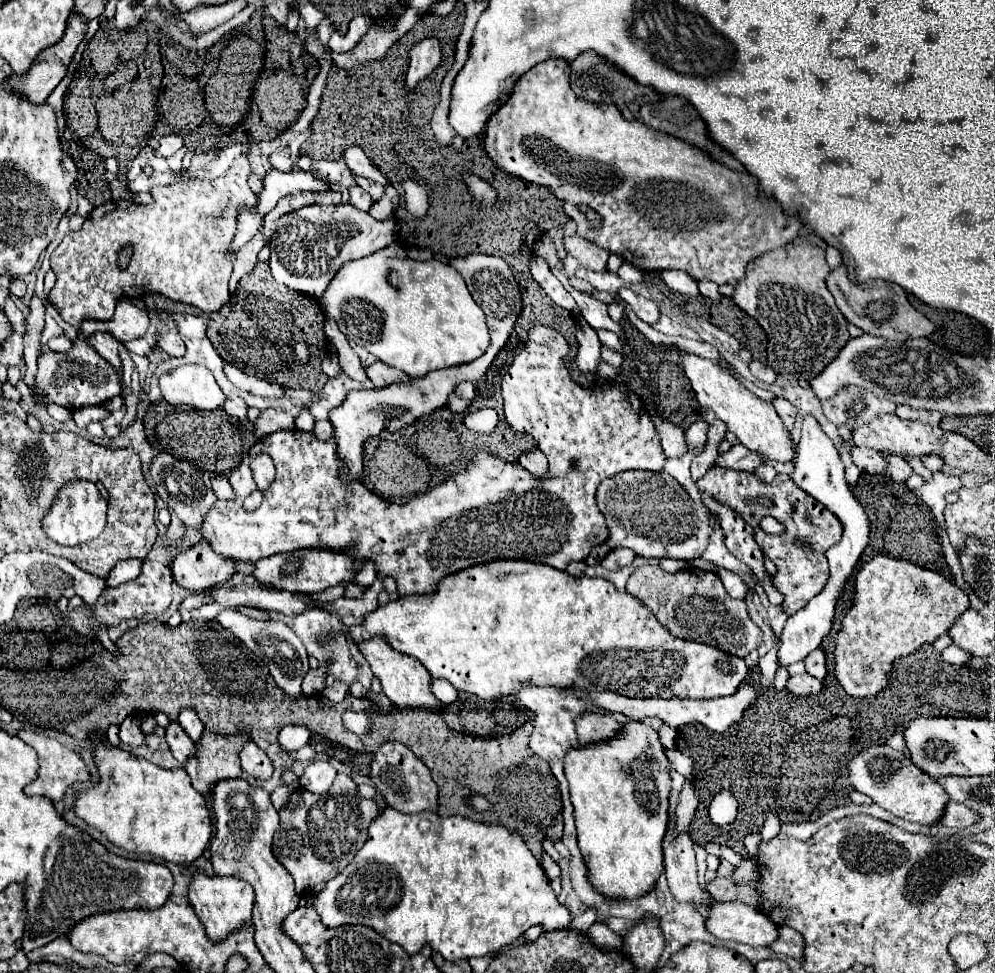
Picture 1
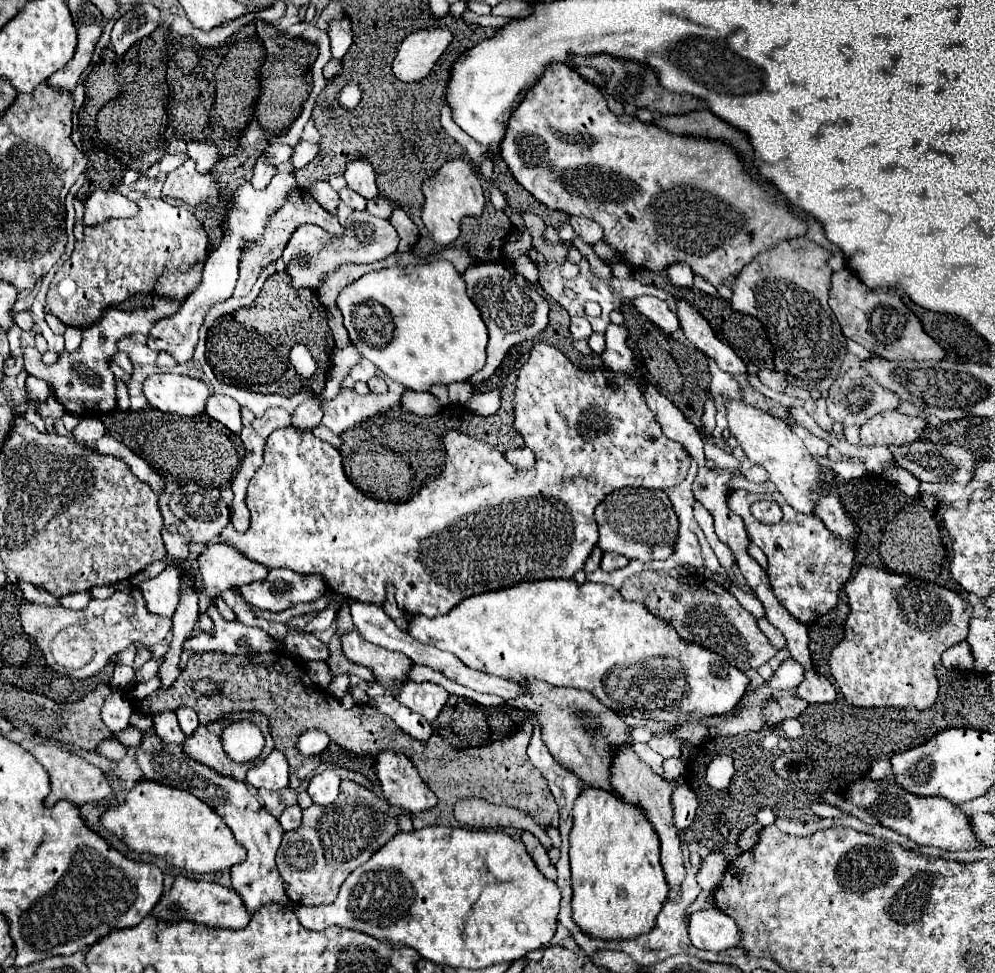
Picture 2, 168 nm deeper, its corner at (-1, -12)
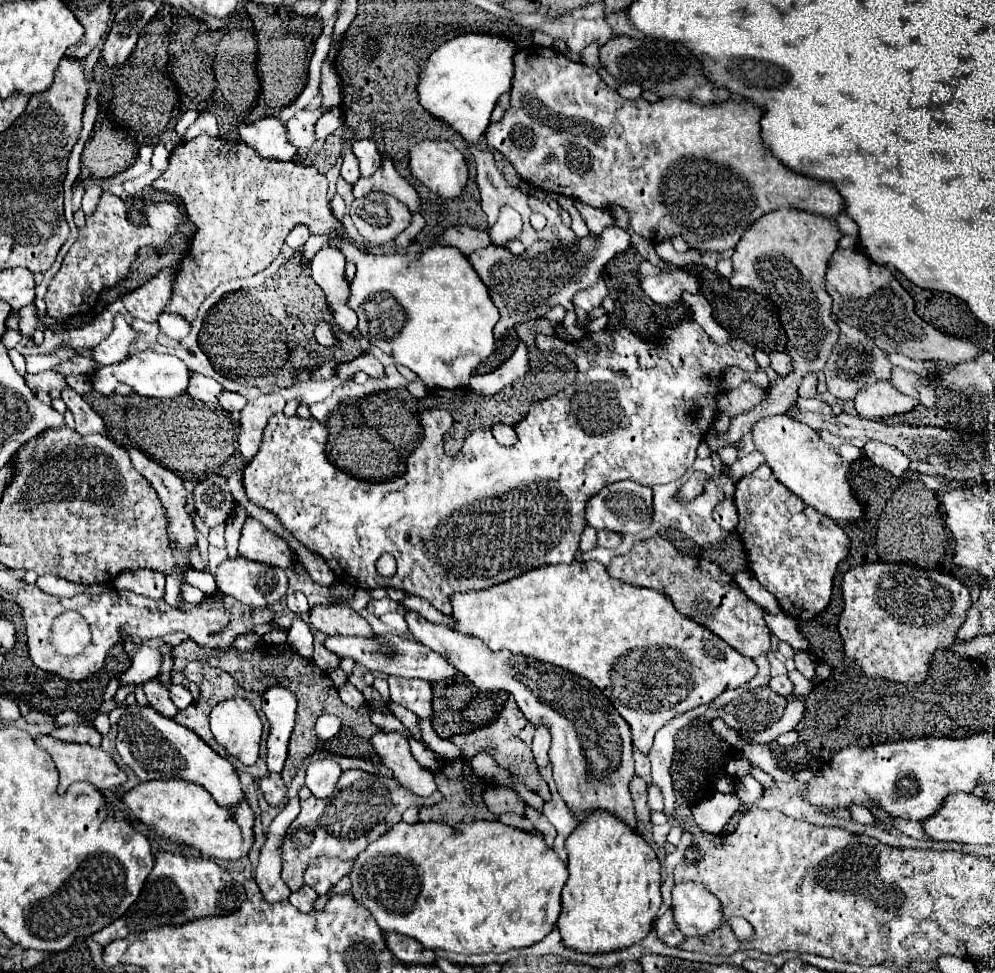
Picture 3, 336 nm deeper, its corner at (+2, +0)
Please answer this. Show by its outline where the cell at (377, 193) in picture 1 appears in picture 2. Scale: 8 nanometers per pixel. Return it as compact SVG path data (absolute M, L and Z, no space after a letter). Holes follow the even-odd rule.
M366 159L350 161L346 167L346 173L344 173L344 179L350 189L358 191L366 199L374 199L378 195L376 171L370 165L370 161L366 161Z

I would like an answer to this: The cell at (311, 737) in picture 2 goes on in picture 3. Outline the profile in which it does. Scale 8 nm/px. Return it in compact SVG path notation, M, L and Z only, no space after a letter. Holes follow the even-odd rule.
M323 715L323 717L319 717L317 723L315 723L315 733L317 733L317 737L323 739L323 741L335 737L339 729L341 729L339 719L337 719L337 717L331 717L331 715Z

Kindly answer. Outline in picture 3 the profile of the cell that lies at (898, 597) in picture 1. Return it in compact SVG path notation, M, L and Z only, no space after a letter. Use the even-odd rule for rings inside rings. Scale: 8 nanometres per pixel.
M865 563L865 565L849 569L843 575L843 603L845 603L845 609L839 617L839 635L843 639L843 655L847 659L855 661L861 667L861 671L865 673L865 677L869 677L869 679L893 681L893 683L923 683L929 677L929 669L931 669L931 663L933 663L933 653L937 649L951 647L951 643L955 641L957 629L965 621L967 609L971 607L971 597L969 597L967 587L961 581L957 581L951 575L939 573L939 571L925 571L925 569L919 569L919 567L913 567L913 565L903 565L903 563Z

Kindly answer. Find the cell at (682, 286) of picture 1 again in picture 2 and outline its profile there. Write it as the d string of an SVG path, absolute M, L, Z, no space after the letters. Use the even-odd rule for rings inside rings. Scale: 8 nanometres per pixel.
M674 263L674 265L668 267L668 277L678 287L692 287L694 273L692 273L690 265L686 265L686 263Z

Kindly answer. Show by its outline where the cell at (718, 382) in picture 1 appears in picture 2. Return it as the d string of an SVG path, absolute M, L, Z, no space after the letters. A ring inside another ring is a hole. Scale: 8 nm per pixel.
M726 401L728 405L728 423L732 437L738 439L740 447L746 451L748 459L754 465L762 465L770 473L770 481L782 493L786 503L804 515L814 515L814 505L818 503L818 489L826 483L820 479L822 469L818 461L808 453L800 437L786 427L782 421L774 419L760 409L746 405L744 401Z

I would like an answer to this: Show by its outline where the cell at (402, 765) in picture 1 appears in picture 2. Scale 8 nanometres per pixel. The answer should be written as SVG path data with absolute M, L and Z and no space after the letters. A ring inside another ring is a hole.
M384 751L378 755L378 779L390 805L404 807L410 813L428 811L436 805L436 795L420 779L408 757Z

